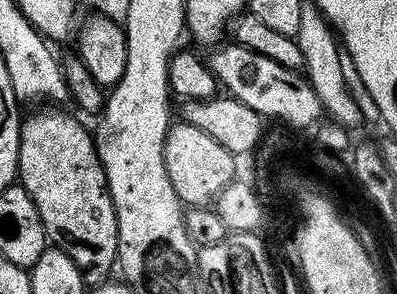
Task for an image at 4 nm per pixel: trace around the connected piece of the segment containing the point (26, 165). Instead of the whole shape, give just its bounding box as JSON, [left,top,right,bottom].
[17,106,117,278]

